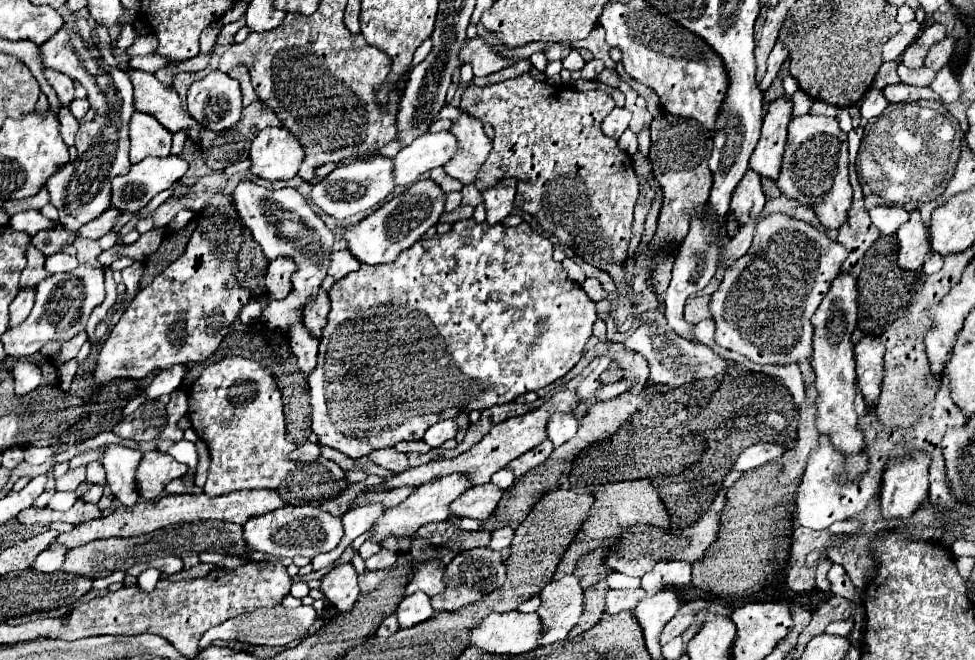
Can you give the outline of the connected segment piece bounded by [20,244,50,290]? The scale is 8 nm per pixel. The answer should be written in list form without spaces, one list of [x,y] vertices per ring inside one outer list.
[[[32,244],[28,246],[28,252],[26,252],[26,256],[28,256],[28,266],[26,266],[26,270],[22,272],[22,276],[20,276],[20,288],[36,288],[44,278],[48,278],[50,274],[44,270],[44,254],[38,250],[38,248],[34,248]]]

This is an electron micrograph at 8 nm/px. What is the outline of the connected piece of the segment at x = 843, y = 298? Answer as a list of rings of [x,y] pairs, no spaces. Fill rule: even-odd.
[[[838,274],[832,280],[832,286],[822,300],[820,308],[812,316],[814,326],[814,354],[812,366],[816,372],[816,388],[818,388],[818,420],[816,426],[822,434],[828,434],[832,444],[846,454],[846,470],[840,474],[842,480],[858,480],[860,474],[868,468],[868,458],[862,452],[864,438],[858,428],[858,414],[854,410],[856,396],[856,364],[854,364],[854,344],[852,332],[856,330],[858,306],[856,306],[858,290],[856,278],[852,274]]]

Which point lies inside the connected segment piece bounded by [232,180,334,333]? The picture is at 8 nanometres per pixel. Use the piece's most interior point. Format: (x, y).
(283, 224)

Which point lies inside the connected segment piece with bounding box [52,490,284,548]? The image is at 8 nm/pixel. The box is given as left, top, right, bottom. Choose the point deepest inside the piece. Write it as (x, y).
(145, 517)

